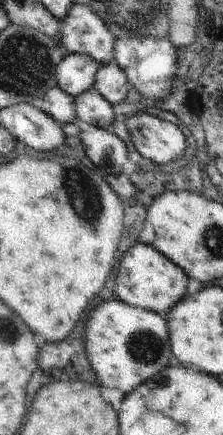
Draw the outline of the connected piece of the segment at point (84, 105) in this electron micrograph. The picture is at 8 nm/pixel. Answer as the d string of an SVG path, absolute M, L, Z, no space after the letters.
M91 87L75 97L75 107L76 116L91 126L104 128L114 122L116 111L112 109L112 103L96 88Z

